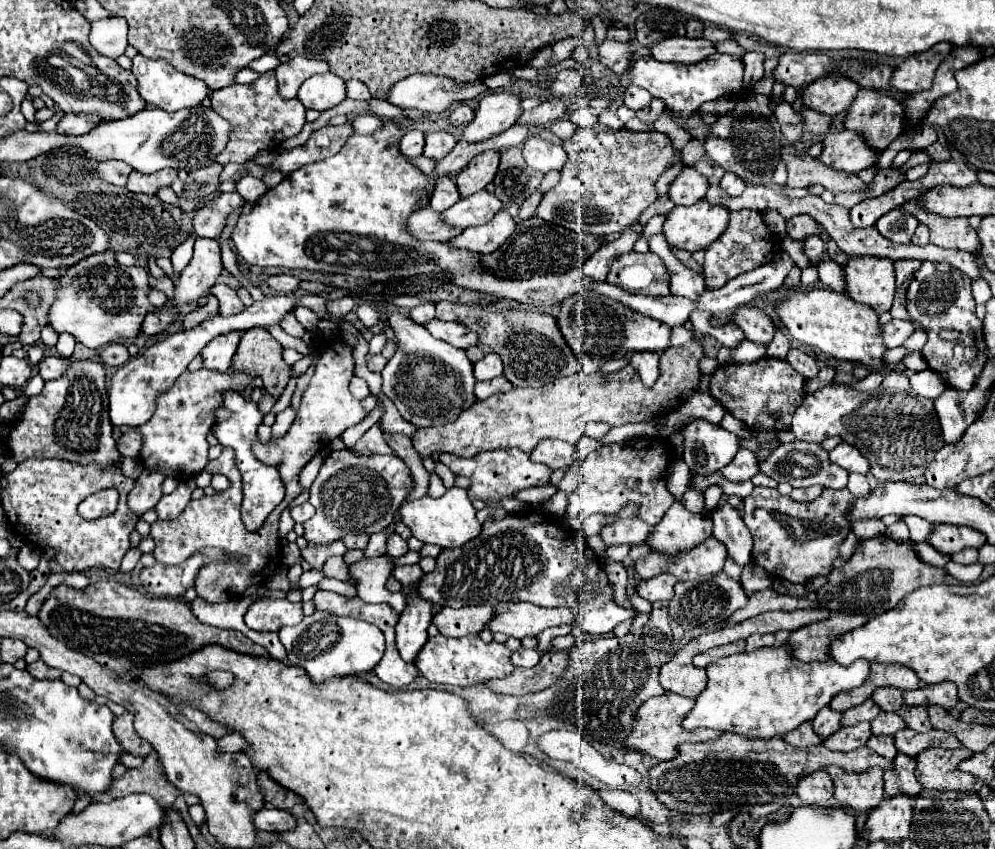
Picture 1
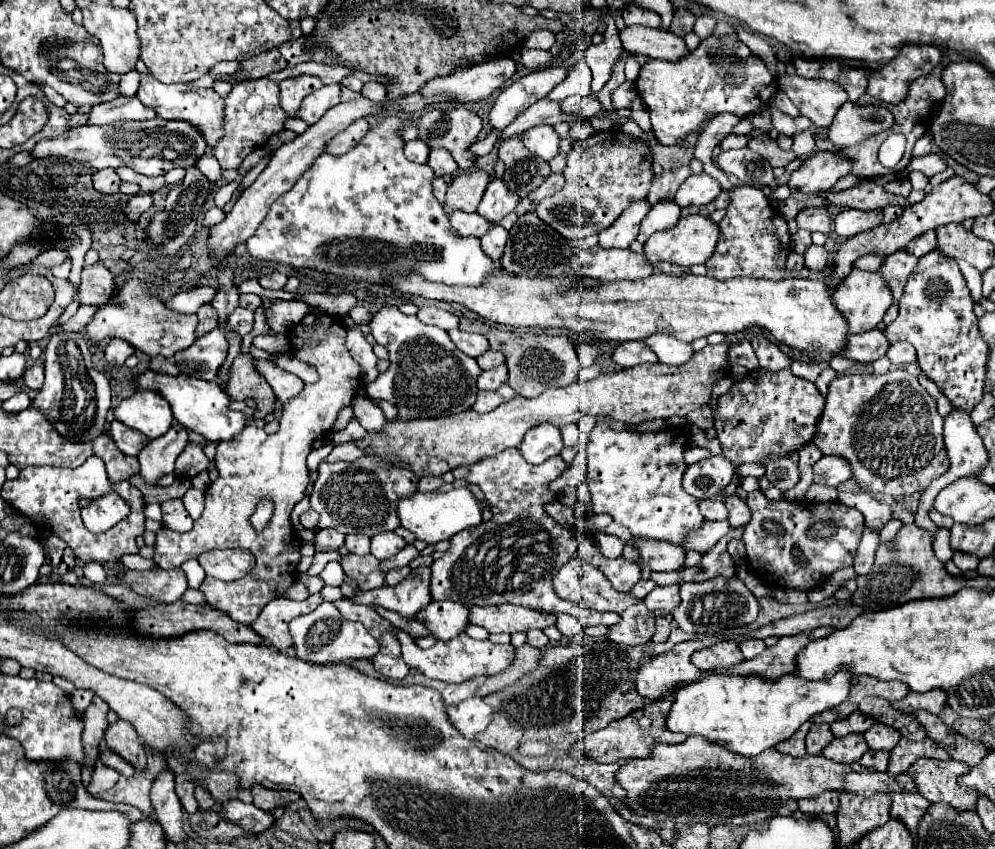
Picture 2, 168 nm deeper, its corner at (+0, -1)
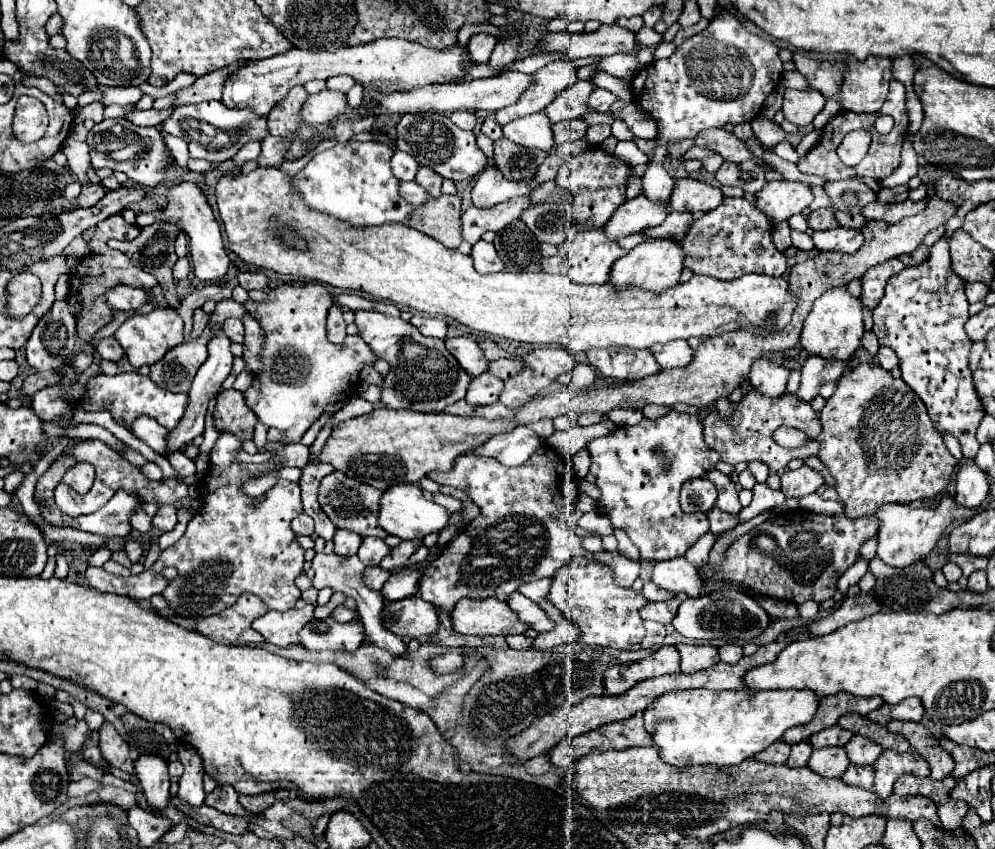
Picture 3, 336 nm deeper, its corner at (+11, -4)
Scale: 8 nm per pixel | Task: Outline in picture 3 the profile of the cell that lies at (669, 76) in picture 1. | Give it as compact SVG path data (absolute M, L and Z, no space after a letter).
M720 9L720 13L716 13L716 17L708 23L708 27L702 33L686 39L668 59L658 59L646 65L632 81L634 103L642 107L646 113L650 113L658 123L658 147L642 177L644 195L650 197L652 201L668 201L672 195L674 181L662 165L664 155L668 153L666 145L670 141L678 141L684 137L694 139L700 131L710 129L710 127L724 127L726 123L738 125L738 123L752 121L760 113L766 97L776 89L782 77L782 71L784 69L782 69L782 59L778 55L778 45L766 37L748 33L742 27L740 19L726 9Z

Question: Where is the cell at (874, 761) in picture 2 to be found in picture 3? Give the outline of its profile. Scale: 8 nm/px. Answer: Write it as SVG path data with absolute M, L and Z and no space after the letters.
M850 765L848 771L842 775L842 781L846 785L854 785L860 789L872 789L872 779L874 779L874 769L872 767L858 767Z

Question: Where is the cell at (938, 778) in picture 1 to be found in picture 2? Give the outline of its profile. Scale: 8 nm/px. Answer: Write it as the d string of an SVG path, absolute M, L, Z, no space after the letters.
M921 758L907 772L917 784L919 794L923 794L929 802L947 802L955 810L971 810L975 808L979 792L957 782L967 770L969 766L957 760L943 762L935 758Z

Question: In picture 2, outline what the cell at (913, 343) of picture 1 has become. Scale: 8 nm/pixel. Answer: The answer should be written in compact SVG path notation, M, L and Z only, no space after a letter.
M895 342L889 346L889 352L887 352L887 358L895 364L895 366L901 366L901 364L909 364L909 362L915 362L917 356L915 356L915 348L907 342Z

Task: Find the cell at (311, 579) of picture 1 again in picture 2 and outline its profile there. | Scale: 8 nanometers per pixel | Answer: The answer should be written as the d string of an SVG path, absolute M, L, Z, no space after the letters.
M329 562L329 564L325 566L325 570L319 574L319 578L321 578L325 584L329 584L329 586L339 586L339 584L343 582L345 574L343 574L343 568L341 568L339 562Z

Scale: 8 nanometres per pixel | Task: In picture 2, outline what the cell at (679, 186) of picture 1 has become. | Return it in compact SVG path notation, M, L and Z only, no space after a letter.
M691 174L677 190L675 204L677 206L701 206L715 200L721 192L721 186L717 180L713 180L709 174Z

